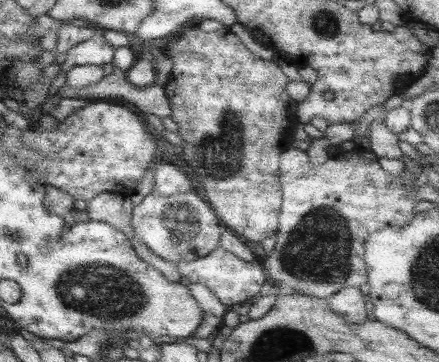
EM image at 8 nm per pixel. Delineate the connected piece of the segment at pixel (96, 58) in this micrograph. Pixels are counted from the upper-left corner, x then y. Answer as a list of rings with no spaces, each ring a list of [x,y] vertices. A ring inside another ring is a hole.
[[[101,29],[95,30],[95,32],[91,33],[91,35],[83,33],[80,40],[73,47],[70,47],[69,51],[66,51],[66,59],[64,63],[60,65],[61,70],[57,75],[61,73],[67,73],[72,67],[75,67],[76,65],[103,66],[105,65],[105,63],[112,63],[114,49],[115,48],[113,46],[111,46],[108,42],[106,42],[105,38],[103,37]]]

